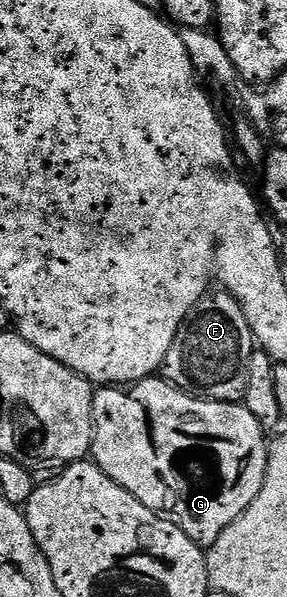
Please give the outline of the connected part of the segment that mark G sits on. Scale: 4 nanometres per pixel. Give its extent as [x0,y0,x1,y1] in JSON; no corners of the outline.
[90,375,269,547]

